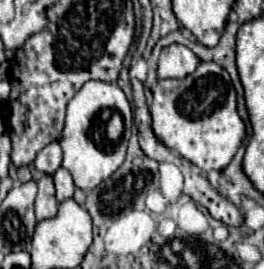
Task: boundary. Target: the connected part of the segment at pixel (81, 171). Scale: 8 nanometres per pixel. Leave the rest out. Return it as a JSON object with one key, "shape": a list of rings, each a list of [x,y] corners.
{"shape":[[[87,81],[69,101],[67,121],[59,143],[63,147],[63,167],[73,175],[79,189],[91,191],[121,167],[133,125],[129,123],[129,117],[133,117],[131,105],[117,83]]]}

